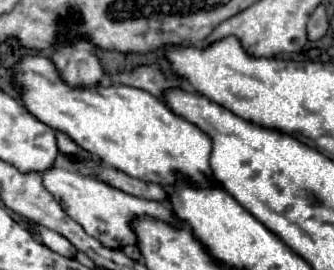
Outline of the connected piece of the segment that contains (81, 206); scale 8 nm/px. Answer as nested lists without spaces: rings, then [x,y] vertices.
[[[51,166],[41,172],[41,180],[43,180],[43,186],[51,192],[51,196],[63,206],[63,210],[75,222],[79,222],[89,236],[97,238],[105,248],[111,248],[111,250],[121,250],[129,244],[135,244],[135,234],[129,228],[129,220],[133,216],[147,214],[147,216],[153,216],[153,218],[159,218],[165,222],[175,222],[175,216],[167,204],[125,194],[125,192],[121,192],[105,182],[99,182],[91,176],[81,176],[75,170]]]

